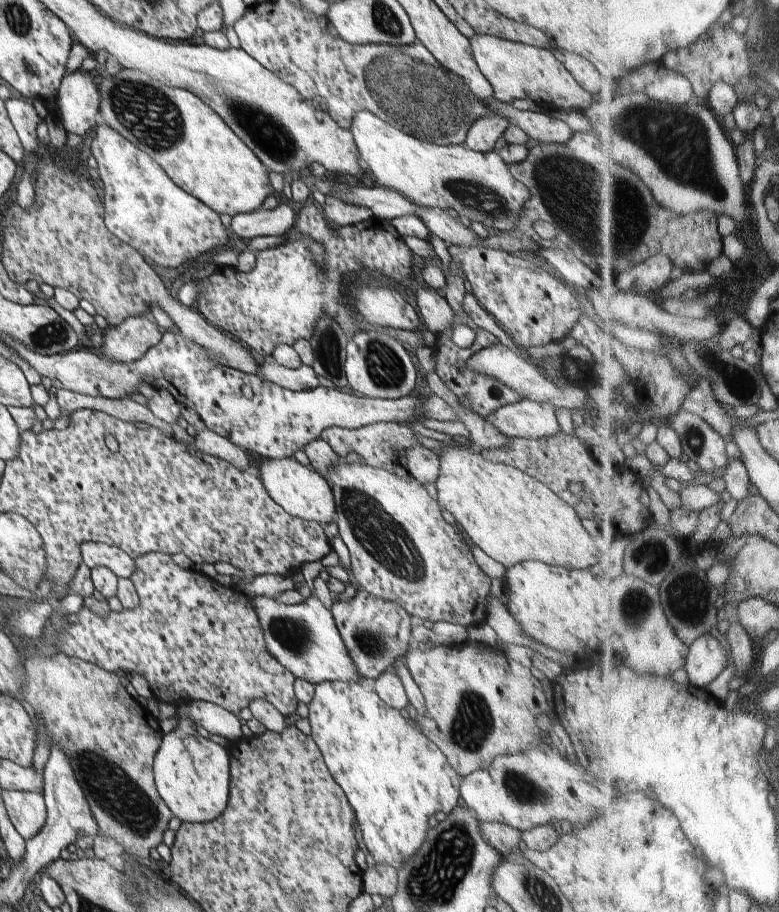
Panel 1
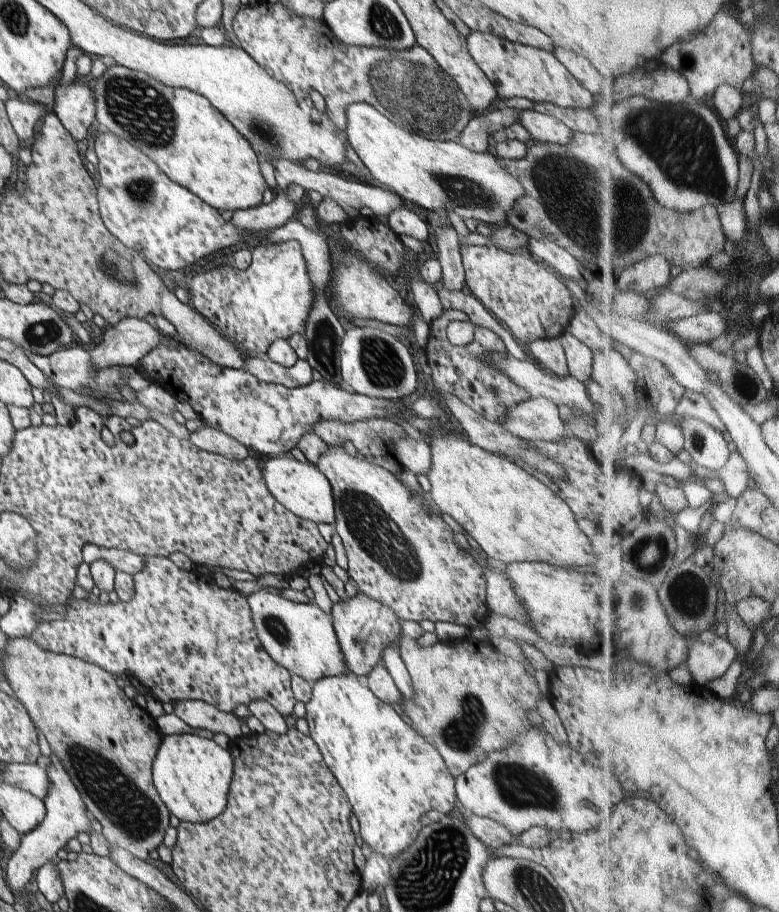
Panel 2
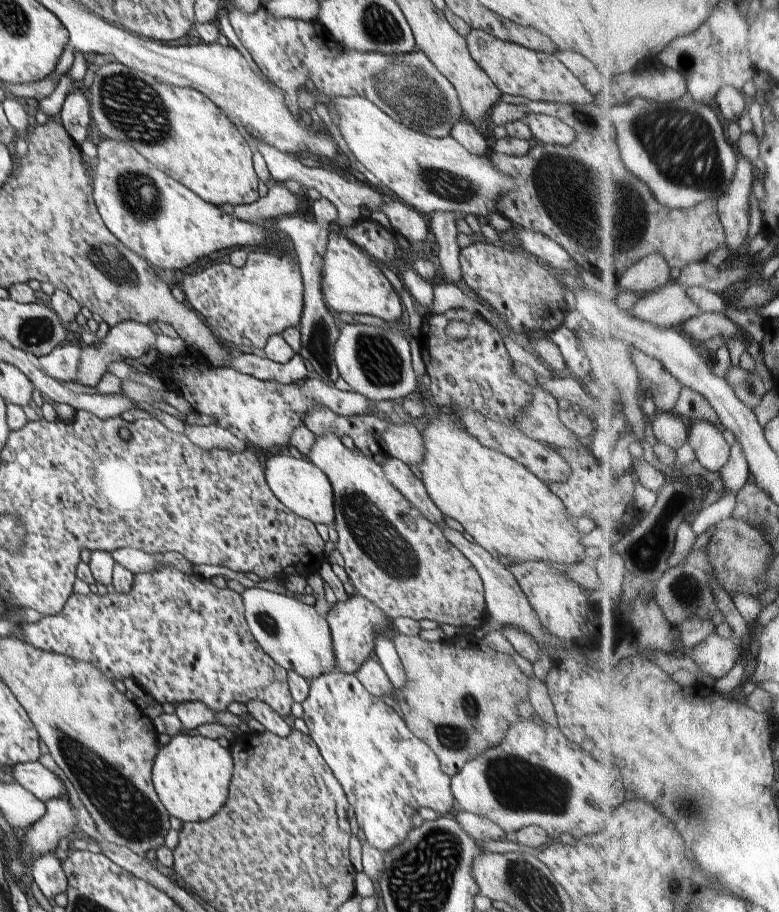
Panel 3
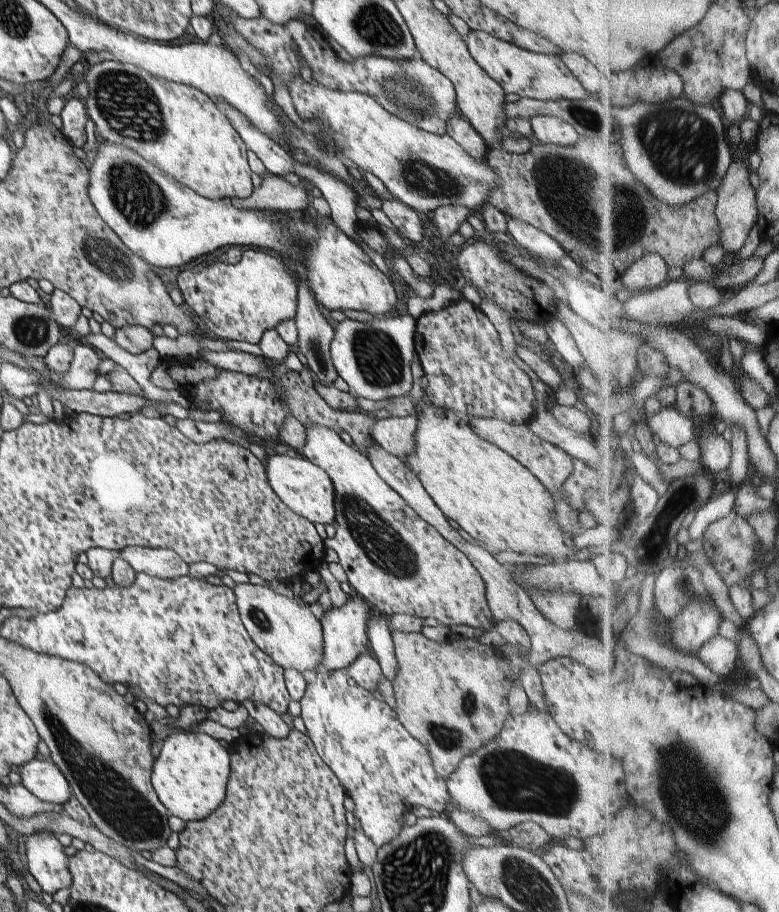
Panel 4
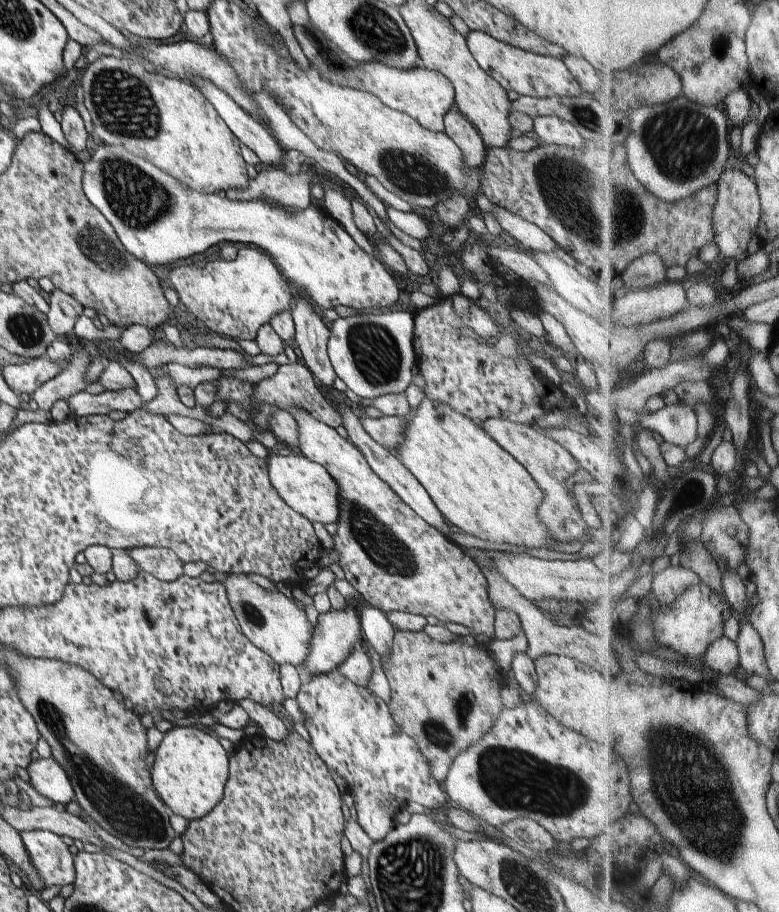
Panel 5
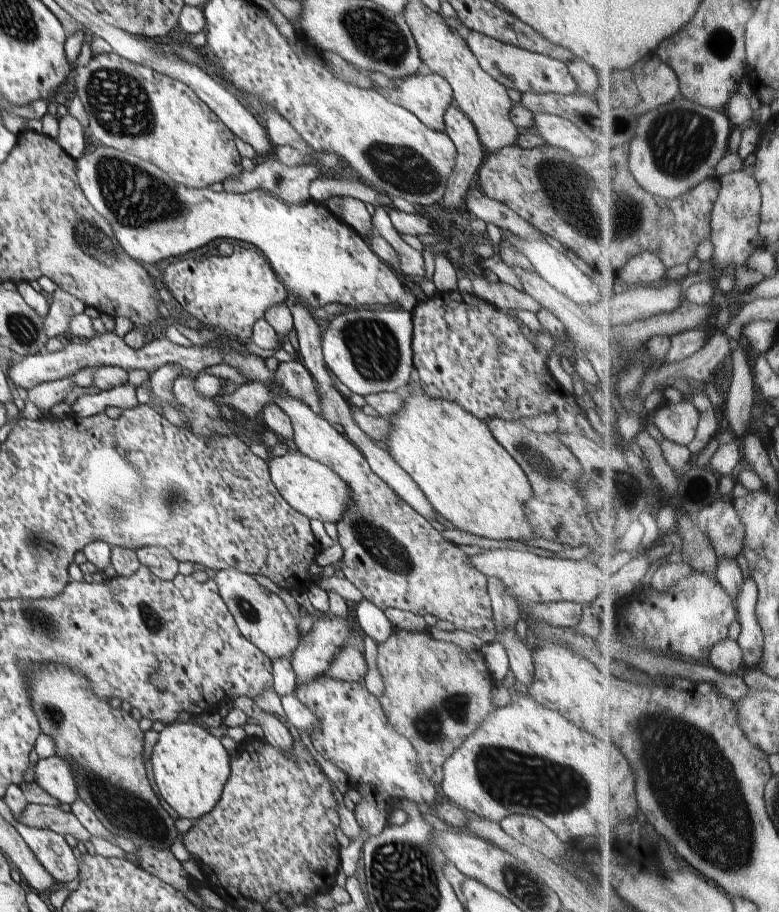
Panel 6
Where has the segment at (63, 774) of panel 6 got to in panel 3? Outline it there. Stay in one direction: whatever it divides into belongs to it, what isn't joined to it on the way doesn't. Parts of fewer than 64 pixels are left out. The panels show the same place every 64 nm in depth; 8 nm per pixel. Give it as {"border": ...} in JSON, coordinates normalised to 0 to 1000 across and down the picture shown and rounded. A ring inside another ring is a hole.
{"border":[[[50,834],[23,837],[10,843],[21,859],[26,859],[55,880],[65,875],[81,874],[85,864],[81,857]]]}

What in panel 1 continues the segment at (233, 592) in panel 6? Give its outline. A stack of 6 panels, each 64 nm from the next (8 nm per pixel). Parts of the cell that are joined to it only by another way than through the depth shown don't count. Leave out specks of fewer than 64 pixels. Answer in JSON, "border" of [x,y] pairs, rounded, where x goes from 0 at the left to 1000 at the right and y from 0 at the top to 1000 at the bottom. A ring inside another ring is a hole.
{"border":[[[406,651],[379,663],[366,663],[356,660],[354,656],[334,652],[323,655],[323,658],[347,717],[380,743],[394,746],[403,752],[418,747],[460,749],[465,741],[458,737],[426,670]]]}

